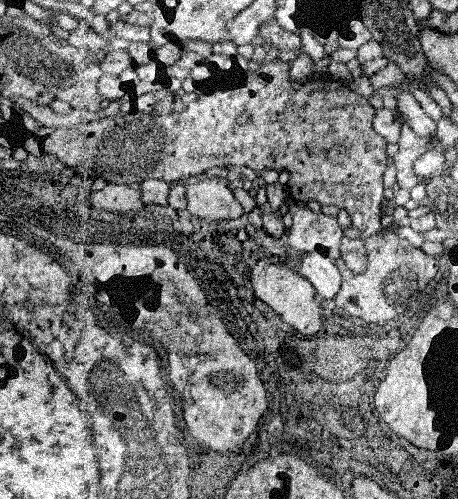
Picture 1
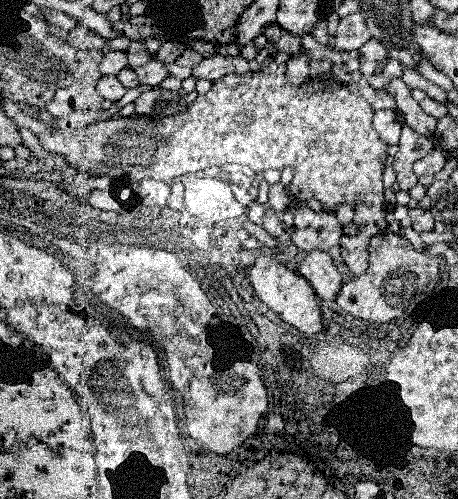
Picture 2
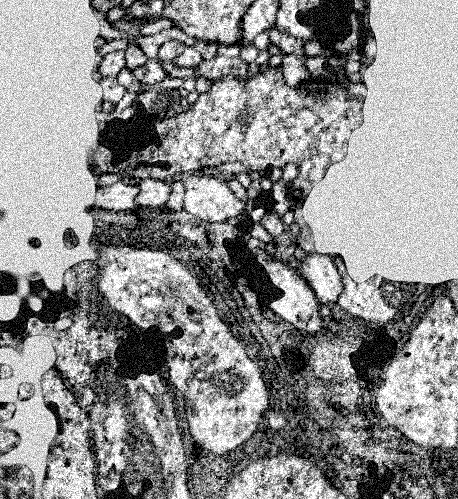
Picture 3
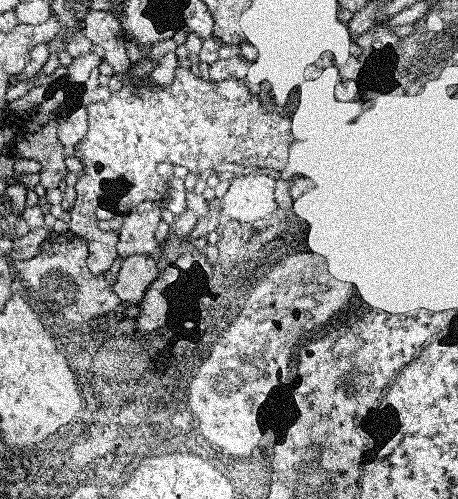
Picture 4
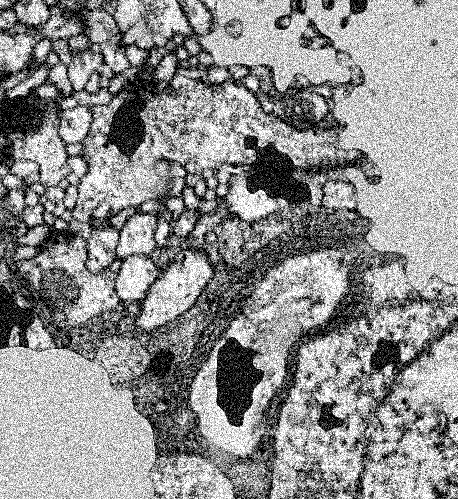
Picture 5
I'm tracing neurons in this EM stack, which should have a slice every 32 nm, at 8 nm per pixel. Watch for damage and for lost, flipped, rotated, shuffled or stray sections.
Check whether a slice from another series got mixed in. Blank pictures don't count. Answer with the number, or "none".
none

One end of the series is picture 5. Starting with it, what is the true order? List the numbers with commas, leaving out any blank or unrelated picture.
5, 4, 3, 2, 1

